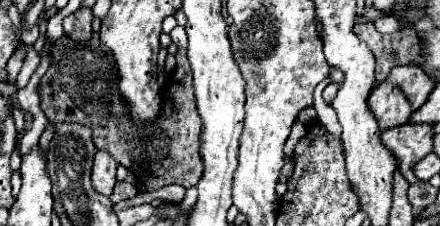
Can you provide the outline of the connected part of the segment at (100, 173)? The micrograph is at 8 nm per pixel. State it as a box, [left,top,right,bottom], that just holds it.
[92,150,116,196]

